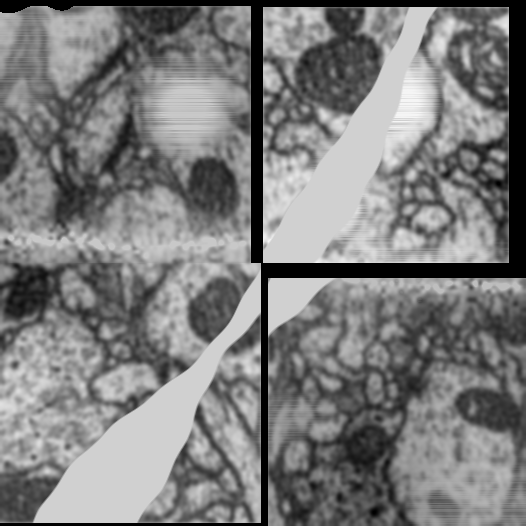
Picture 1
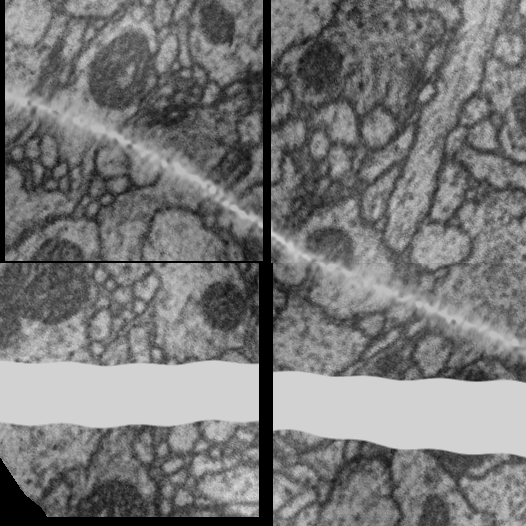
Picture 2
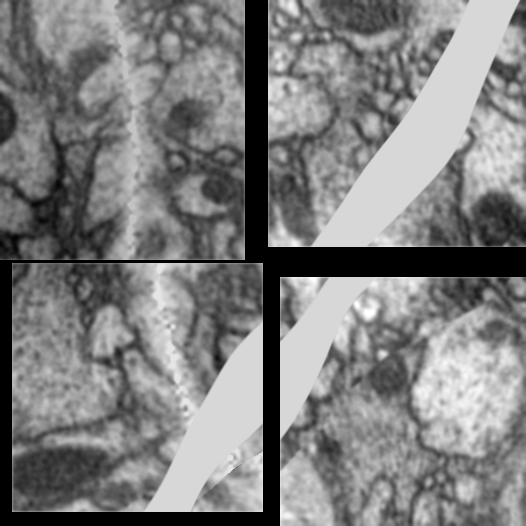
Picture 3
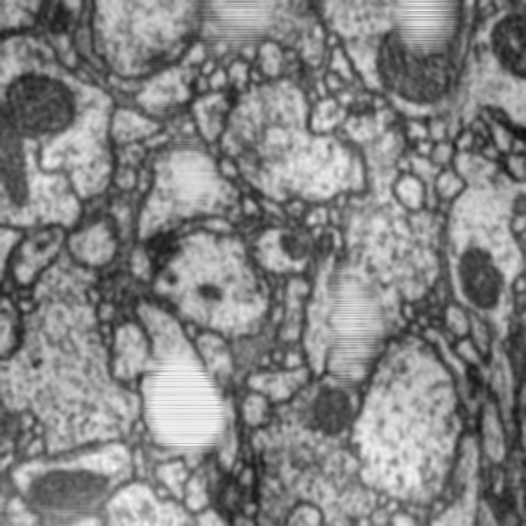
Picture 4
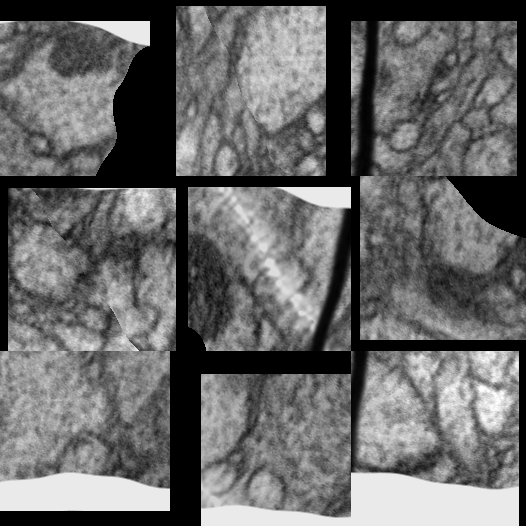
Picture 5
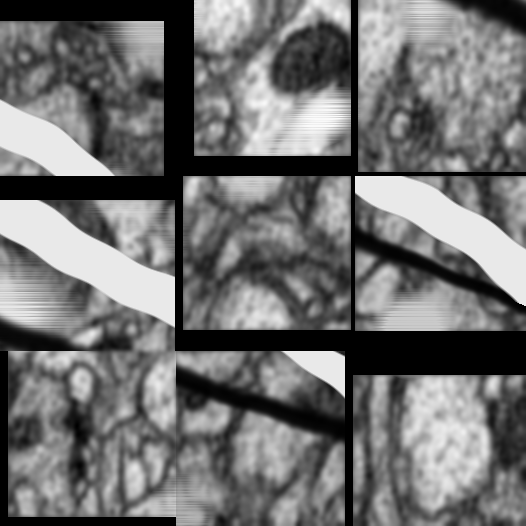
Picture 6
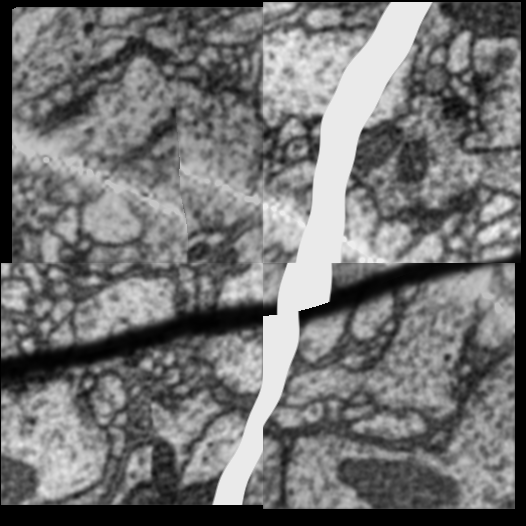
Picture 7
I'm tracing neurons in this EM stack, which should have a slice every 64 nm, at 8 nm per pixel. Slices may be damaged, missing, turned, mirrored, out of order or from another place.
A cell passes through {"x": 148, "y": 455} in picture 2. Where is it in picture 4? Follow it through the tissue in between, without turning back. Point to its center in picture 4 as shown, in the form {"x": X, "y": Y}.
{"x": 270, "y": 59}

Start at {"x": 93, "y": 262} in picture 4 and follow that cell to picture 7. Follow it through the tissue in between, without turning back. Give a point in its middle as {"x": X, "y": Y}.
{"x": 242, "y": 365}

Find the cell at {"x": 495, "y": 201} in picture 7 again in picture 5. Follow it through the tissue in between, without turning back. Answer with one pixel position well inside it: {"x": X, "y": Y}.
{"x": 463, "y": 27}

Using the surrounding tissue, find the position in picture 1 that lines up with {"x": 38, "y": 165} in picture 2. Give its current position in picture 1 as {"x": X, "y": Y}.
{"x": 478, "y": 162}

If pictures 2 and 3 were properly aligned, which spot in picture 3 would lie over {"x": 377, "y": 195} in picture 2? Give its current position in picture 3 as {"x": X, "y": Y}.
{"x": 181, "y": 304}

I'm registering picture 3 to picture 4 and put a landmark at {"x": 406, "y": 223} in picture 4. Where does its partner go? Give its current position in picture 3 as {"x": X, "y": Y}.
{"x": 367, "y": 152}

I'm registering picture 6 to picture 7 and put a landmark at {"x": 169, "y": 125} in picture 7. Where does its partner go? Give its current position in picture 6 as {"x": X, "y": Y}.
{"x": 399, "y": 70}

